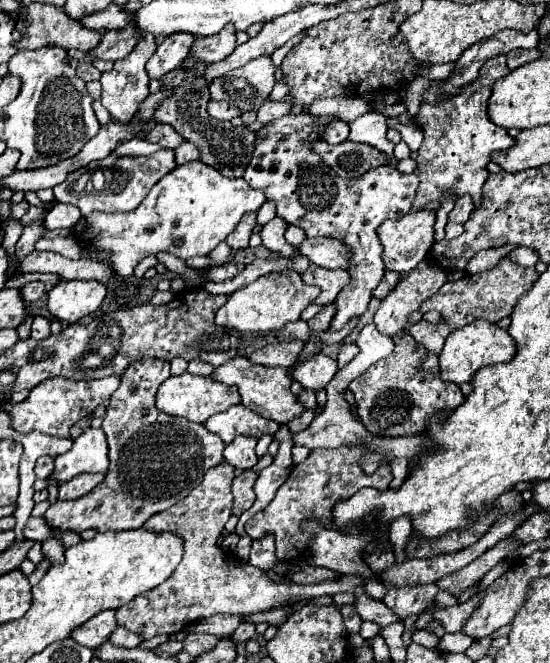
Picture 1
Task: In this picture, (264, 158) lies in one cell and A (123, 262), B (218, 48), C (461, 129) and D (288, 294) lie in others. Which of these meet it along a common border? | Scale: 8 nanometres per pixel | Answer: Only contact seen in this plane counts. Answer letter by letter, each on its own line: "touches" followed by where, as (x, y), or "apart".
A: touches (255, 188)
B: apart
C: touches (416, 190)
D: apart

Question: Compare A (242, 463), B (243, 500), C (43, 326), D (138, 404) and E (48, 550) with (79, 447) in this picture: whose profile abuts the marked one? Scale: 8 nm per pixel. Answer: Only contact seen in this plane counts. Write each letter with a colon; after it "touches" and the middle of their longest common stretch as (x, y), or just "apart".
A: apart
B: apart
C: apart
D: touches (107, 448)
E: apart

